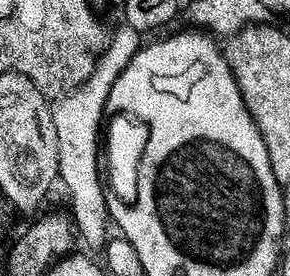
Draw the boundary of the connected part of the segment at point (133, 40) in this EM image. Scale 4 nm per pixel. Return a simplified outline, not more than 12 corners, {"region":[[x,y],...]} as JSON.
{"region":[[140,31],[110,35],[95,71],[51,112],[58,181],[78,241],[109,241],[101,173],[103,109],[139,51]]}

